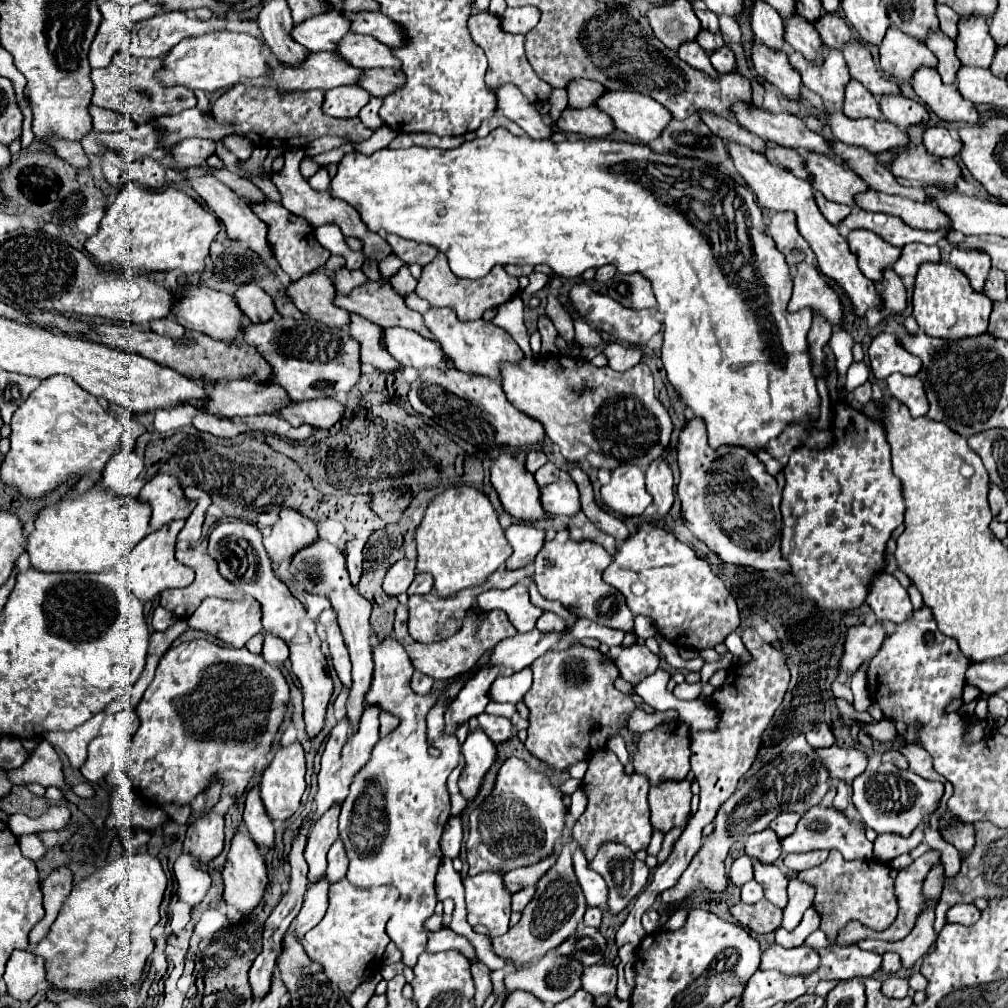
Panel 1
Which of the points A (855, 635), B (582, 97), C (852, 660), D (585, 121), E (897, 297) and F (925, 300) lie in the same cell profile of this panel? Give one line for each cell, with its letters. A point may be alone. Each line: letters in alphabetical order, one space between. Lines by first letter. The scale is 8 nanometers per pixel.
A C
B
D
E
F

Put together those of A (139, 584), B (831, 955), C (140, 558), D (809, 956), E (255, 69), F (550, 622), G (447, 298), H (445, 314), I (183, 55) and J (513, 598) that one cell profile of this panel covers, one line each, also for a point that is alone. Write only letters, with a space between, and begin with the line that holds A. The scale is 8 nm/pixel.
A C
B
D
E I
F
G
H
J

